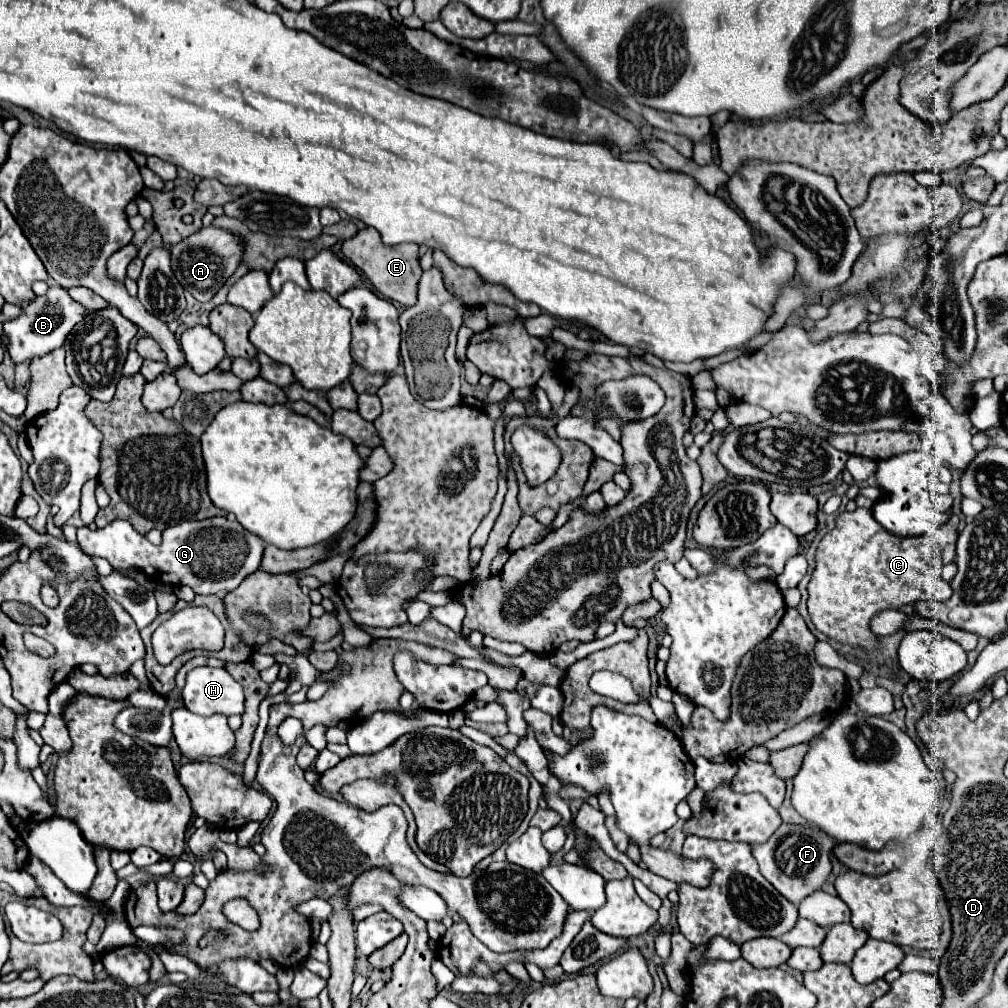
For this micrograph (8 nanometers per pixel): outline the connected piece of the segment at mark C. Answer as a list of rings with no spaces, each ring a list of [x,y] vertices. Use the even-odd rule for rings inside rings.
[[[855,509],[853,513],[841,511],[833,531],[829,531],[817,547],[817,567],[809,581],[809,615],[817,631],[827,637],[859,647],[863,651],[877,651],[877,635],[871,631],[871,619],[887,609],[901,609],[907,603],[915,601],[947,601],[951,597],[951,585],[941,579],[939,565],[931,565],[937,557],[939,543],[929,535],[919,537],[897,537],[887,533],[875,519],[869,509]]]

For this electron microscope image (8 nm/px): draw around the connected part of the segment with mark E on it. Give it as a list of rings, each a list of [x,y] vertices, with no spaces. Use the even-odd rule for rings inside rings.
[[[365,227],[353,239],[347,239],[343,243],[341,251],[359,271],[363,271],[369,277],[373,287],[383,297],[387,297],[391,301],[399,301],[405,307],[409,307],[417,301],[417,283],[421,277],[421,267],[419,267],[415,243],[401,243],[401,245],[387,247],[387,245],[383,245],[377,229]]]

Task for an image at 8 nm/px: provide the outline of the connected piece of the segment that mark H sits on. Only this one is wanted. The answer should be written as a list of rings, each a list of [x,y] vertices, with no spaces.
[[[197,667],[187,673],[183,687],[183,705],[195,715],[241,715],[243,713],[243,689],[225,671],[213,667]]]

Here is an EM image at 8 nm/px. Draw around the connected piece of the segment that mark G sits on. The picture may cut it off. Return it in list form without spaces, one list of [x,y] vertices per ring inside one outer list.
[[[213,517],[213,519],[203,519],[203,521],[183,521],[173,527],[167,527],[163,531],[163,543],[159,547],[151,545],[141,533],[137,533],[129,521],[113,521],[107,527],[95,529],[95,531],[89,527],[79,527],[77,541],[85,553],[105,557],[113,569],[135,567],[153,581],[167,581],[171,585],[189,585],[199,595],[225,595],[225,593],[233,591],[249,573],[259,569],[261,555],[265,549],[265,543],[257,535],[249,533],[241,523],[229,521],[227,517]]]

